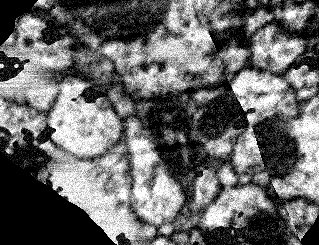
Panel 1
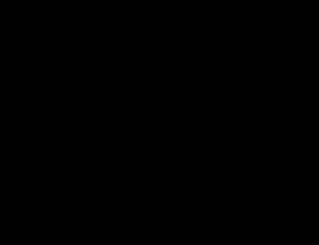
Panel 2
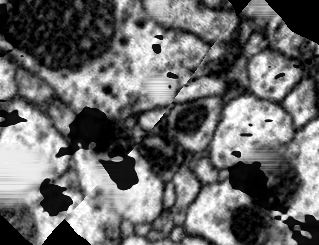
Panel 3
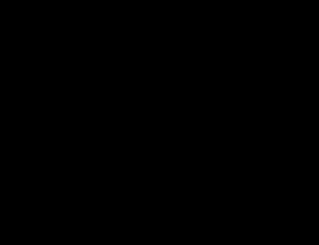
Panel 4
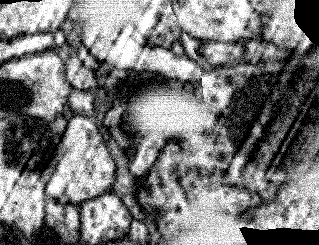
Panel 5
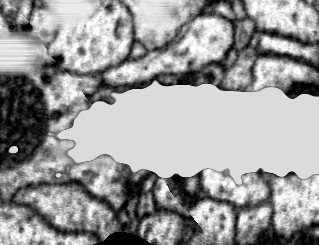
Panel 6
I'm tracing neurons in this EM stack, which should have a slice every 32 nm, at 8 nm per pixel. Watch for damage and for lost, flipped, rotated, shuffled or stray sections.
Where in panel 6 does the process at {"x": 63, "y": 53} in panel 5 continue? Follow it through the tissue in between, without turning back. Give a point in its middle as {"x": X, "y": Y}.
{"x": 238, "y": 76}

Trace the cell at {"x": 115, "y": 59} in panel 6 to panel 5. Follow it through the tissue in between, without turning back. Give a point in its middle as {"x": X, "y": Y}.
{"x": 212, "y": 5}

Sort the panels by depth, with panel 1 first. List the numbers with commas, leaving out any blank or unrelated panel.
1, 3, 5, 6

